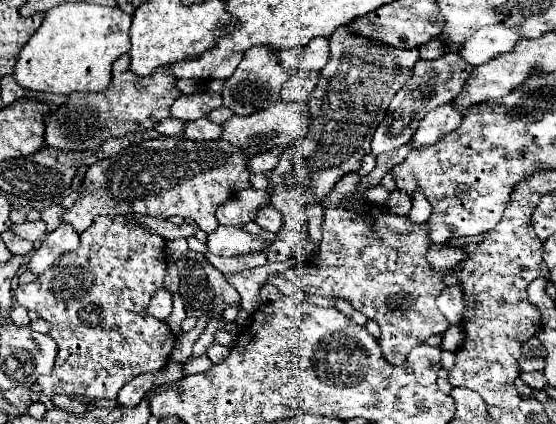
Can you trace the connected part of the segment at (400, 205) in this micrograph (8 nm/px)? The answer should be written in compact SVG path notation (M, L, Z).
M393 190L391 196L387 198L387 206L391 212L395 212L399 216L407 216L411 210L411 196L405 194L403 190Z

